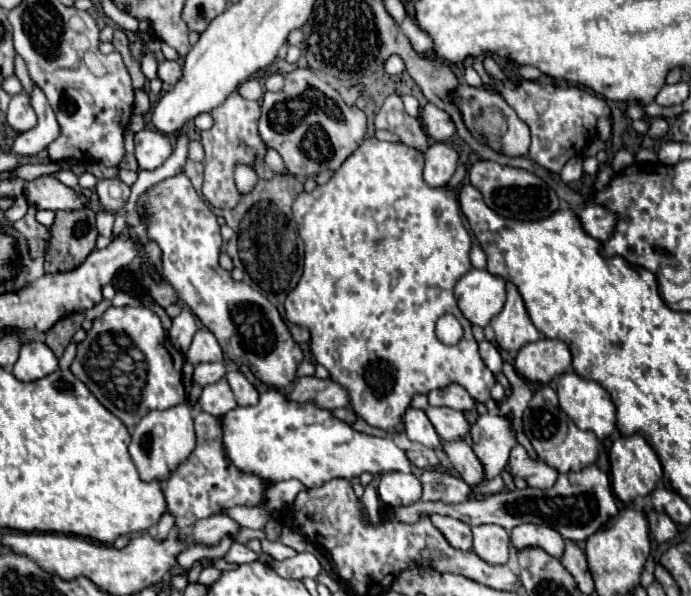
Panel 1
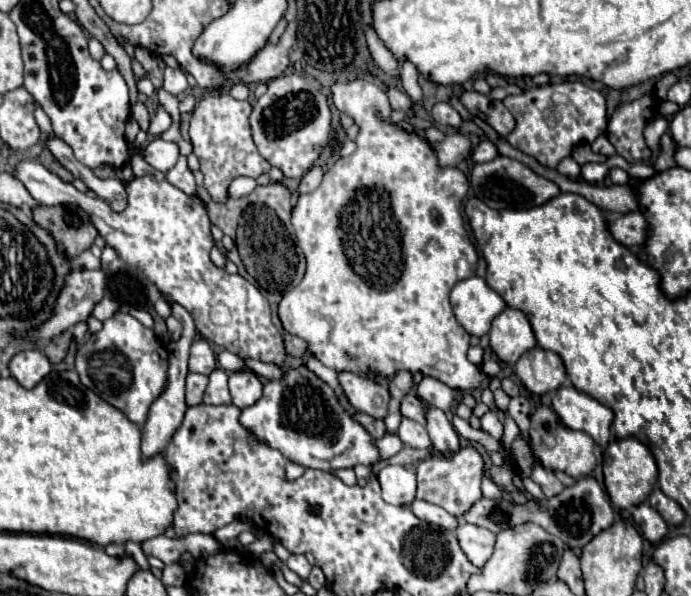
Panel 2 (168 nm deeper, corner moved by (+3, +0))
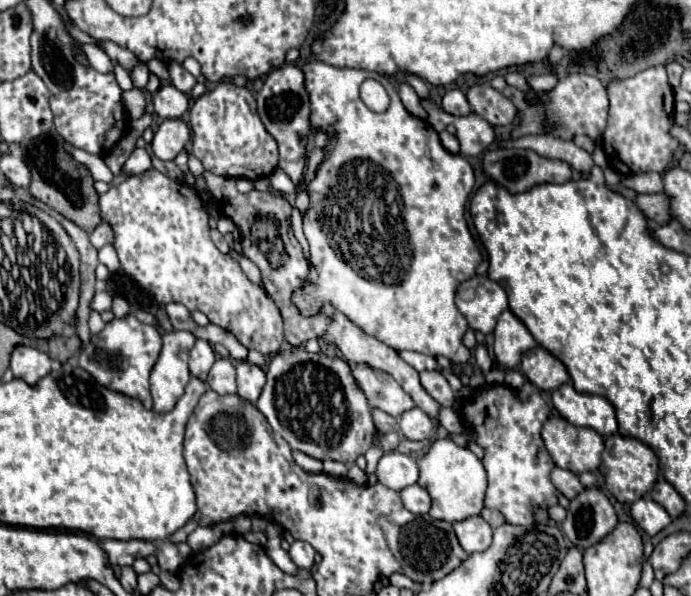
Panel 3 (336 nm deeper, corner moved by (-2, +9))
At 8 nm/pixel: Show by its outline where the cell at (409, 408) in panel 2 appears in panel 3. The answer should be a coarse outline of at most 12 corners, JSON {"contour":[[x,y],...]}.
{"contour":[[355,365],[353,377],[373,409],[393,417],[415,407],[385,371]]}

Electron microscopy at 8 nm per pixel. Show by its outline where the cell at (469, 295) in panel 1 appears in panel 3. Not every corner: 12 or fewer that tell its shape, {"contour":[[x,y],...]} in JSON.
{"contour":[[487,277],[461,283],[455,305],[485,335],[509,307]]}

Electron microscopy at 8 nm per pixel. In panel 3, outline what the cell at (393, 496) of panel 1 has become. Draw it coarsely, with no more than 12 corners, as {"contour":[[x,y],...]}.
{"contour":[[391,451],[379,459],[377,479],[393,491],[417,483],[417,463]]}

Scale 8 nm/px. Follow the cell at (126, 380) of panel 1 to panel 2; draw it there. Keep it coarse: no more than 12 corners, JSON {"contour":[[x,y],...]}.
{"contour":[[116,312],[76,352],[86,388],[142,426],[168,382],[154,330]]}

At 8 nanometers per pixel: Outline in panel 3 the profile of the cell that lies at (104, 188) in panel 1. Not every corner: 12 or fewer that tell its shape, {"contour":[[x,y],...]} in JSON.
{"contour":[[165,332],[151,369],[153,409],[175,407],[191,379],[195,335]]}

